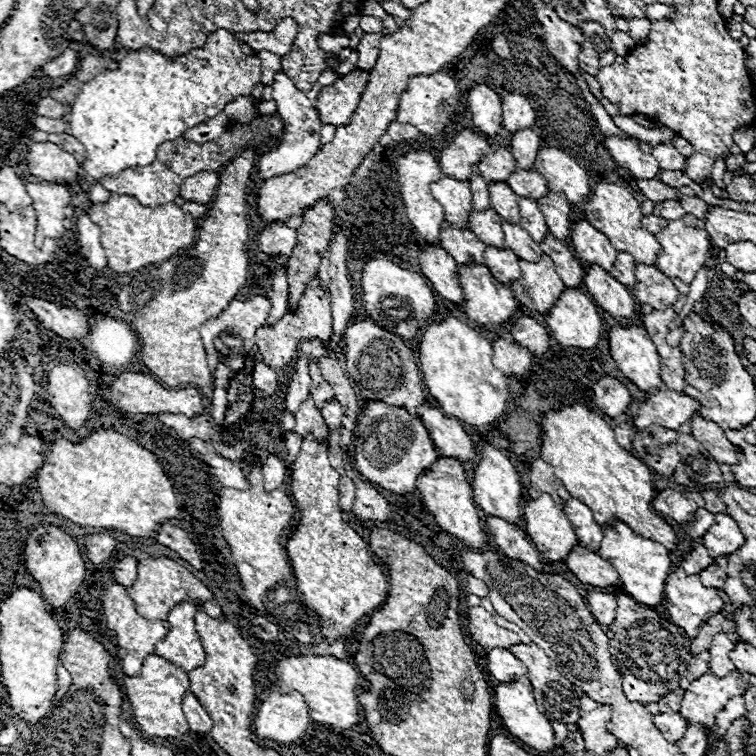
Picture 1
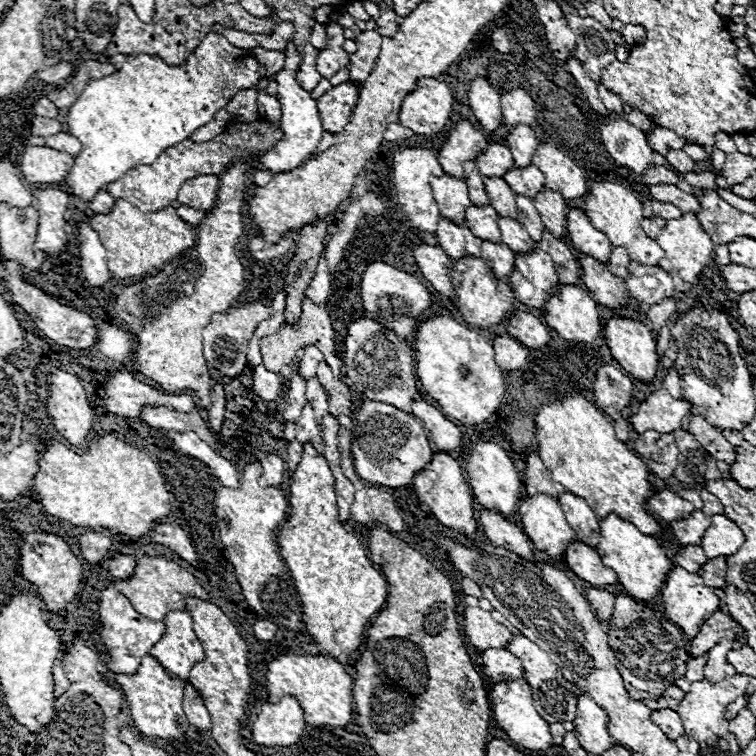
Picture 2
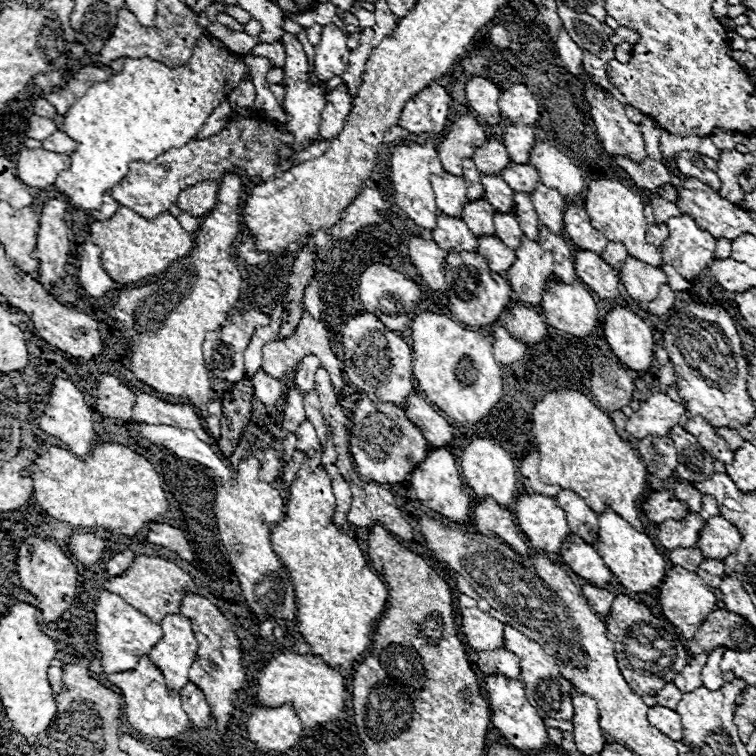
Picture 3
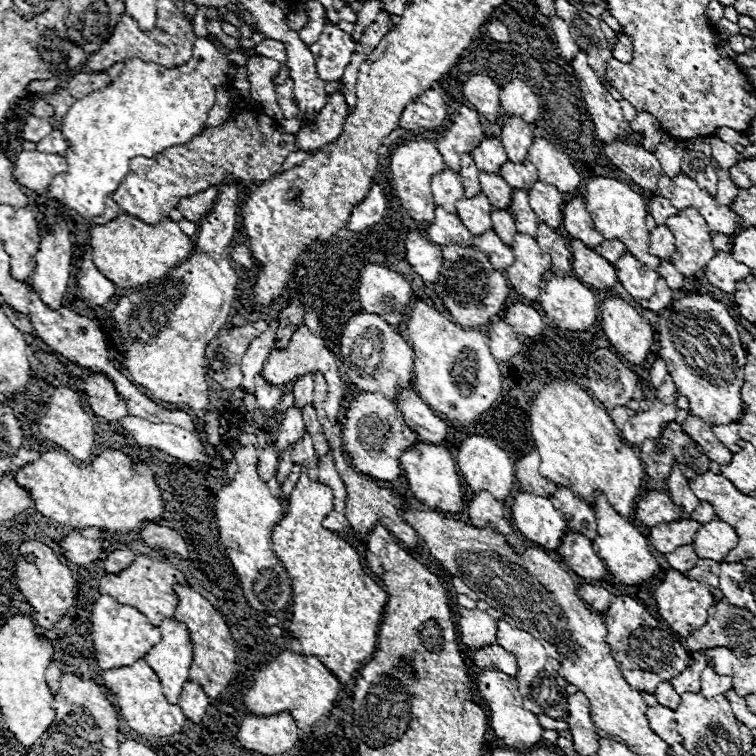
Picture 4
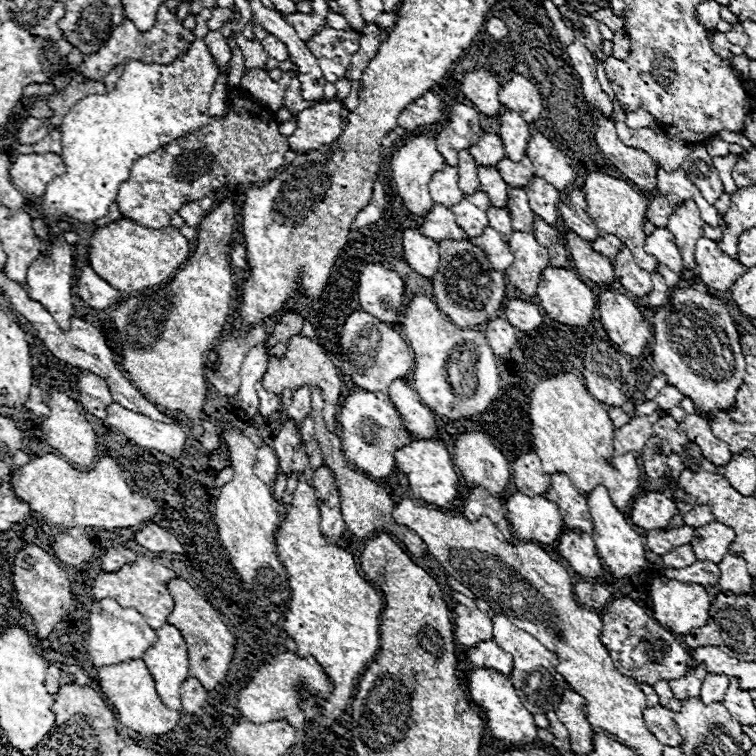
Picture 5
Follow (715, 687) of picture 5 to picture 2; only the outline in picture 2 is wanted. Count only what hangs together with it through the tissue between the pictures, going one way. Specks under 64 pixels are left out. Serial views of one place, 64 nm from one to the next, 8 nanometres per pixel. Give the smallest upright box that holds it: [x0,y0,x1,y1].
[704,640,736,684]

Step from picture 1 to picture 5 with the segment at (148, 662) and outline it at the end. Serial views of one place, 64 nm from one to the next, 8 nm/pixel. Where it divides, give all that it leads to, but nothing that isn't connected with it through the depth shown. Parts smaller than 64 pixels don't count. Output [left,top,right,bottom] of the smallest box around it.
[96,660,180,736]

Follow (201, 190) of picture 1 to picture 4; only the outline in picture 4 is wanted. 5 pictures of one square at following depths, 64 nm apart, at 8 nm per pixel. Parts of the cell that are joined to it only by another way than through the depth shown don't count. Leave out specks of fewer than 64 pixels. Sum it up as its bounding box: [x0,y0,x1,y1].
[178,188,218,224]

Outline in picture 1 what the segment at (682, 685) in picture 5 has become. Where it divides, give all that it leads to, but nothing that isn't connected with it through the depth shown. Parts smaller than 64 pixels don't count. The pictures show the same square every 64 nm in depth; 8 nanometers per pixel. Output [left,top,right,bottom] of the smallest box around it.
[688,650,710,680]

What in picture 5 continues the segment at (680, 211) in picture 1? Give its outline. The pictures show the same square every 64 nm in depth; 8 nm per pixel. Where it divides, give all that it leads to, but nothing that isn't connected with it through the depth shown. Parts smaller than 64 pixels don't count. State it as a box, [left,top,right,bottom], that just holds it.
[646,196,674,228]

